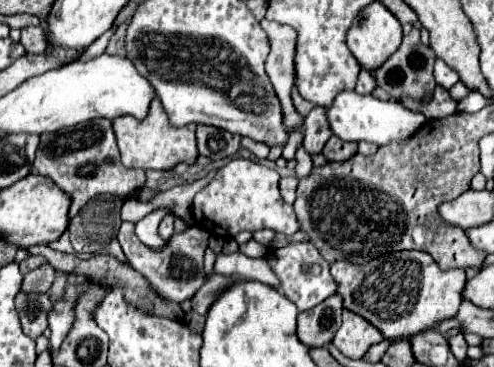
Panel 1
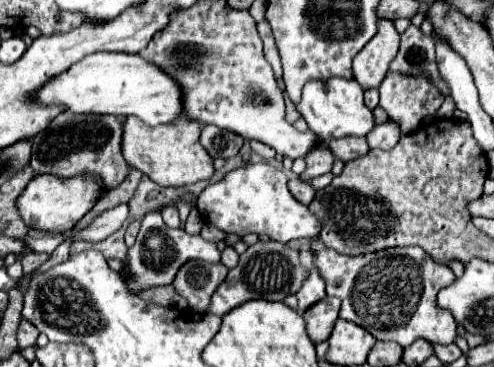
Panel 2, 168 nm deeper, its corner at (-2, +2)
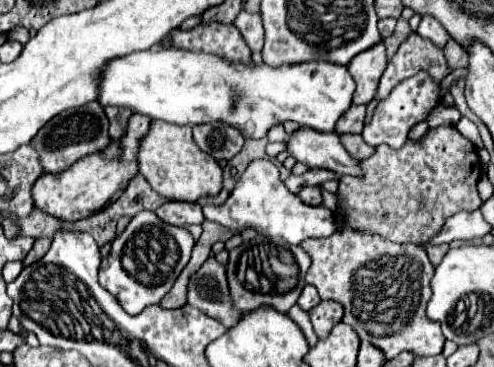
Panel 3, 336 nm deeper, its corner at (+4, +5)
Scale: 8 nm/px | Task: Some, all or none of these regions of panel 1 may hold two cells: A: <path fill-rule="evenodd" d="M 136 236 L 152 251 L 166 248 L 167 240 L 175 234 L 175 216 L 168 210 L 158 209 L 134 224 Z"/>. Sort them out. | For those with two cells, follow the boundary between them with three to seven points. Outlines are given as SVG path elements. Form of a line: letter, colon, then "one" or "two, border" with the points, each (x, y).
A: two, border (168, 213), (158, 224), (158, 234), (166, 240)

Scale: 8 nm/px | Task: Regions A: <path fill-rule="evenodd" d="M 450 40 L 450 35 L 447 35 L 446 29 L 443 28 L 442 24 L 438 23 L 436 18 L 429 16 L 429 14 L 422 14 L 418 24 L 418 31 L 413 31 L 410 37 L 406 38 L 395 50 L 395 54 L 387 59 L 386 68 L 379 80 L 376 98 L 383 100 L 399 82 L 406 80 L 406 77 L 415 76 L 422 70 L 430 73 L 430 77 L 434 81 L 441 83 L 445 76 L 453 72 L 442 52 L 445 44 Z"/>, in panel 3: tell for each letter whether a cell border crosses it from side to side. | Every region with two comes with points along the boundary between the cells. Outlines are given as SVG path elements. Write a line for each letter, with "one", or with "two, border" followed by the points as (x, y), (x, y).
A: two, border (416, 32), (435, 43), (441, 49)

